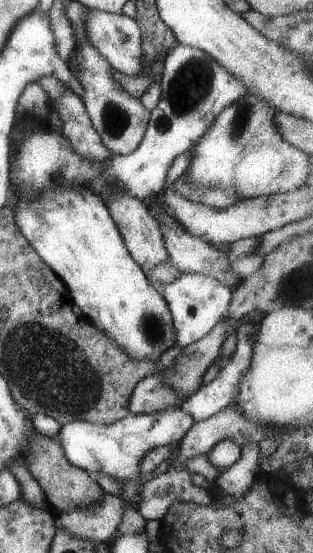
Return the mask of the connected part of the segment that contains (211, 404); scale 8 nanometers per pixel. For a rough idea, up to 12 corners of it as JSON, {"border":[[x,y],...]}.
{"border":[[236,329],[236,350],[216,377],[179,408],[194,423],[229,406],[252,359],[249,336]]}

